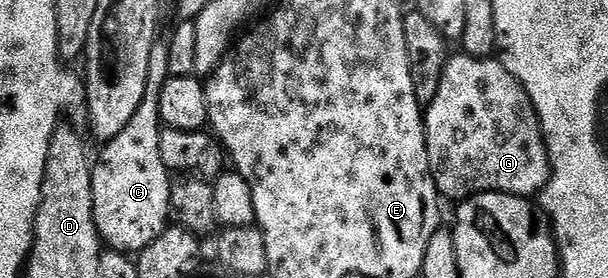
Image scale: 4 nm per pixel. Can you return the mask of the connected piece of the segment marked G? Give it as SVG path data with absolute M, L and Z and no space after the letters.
M467 55L449 56L446 67L442 71L442 83L438 87L438 95L426 106L424 113L424 134L426 135L426 147L428 148L428 158L430 159L430 171L439 191L441 198L452 200L452 203L467 201L469 197L477 197L479 193L505 193L515 197L535 198L541 189L546 187L546 183L552 177L552 164L548 161L548 148L544 142L544 133L540 129L540 120L532 107L532 101L526 95L526 91L506 71L506 67L499 59L485 59L483 57L469 57Z

